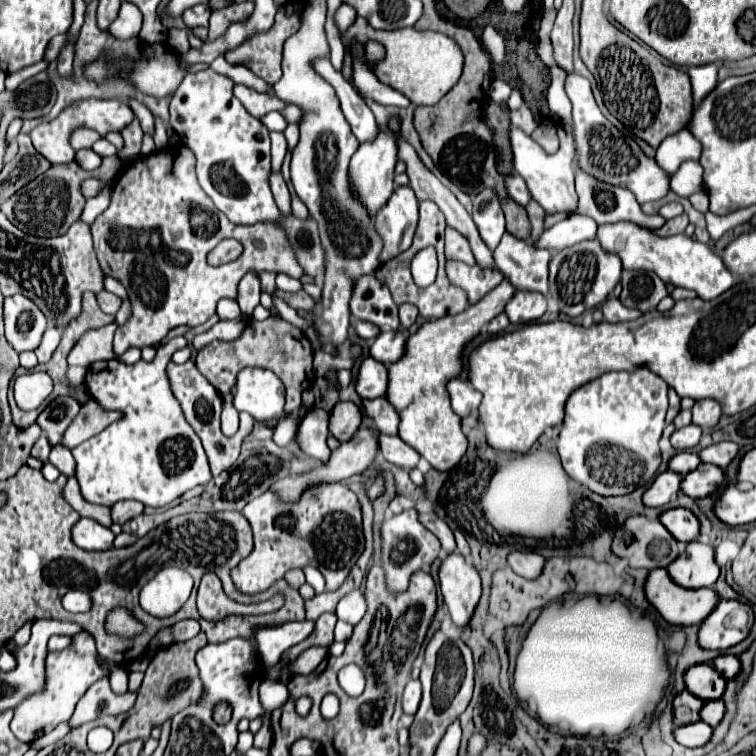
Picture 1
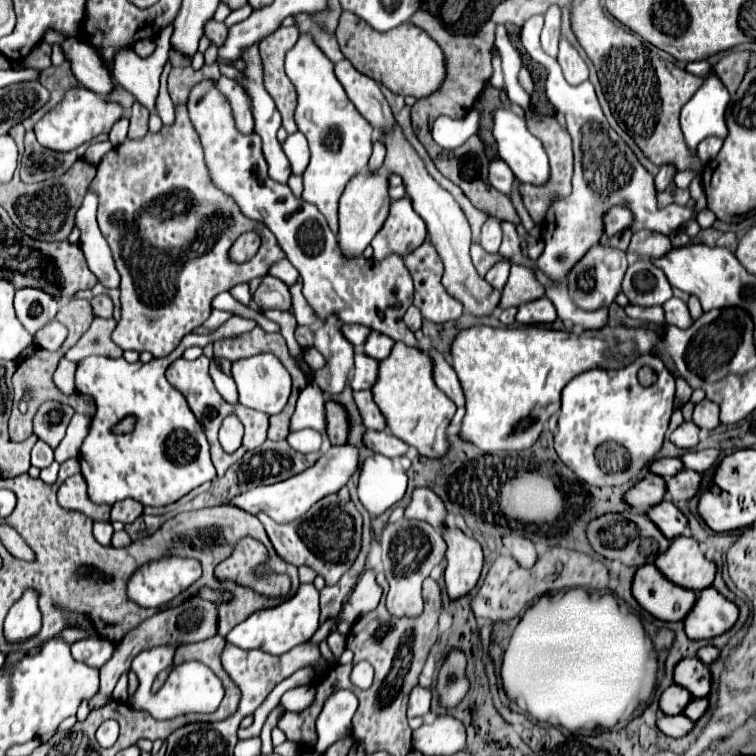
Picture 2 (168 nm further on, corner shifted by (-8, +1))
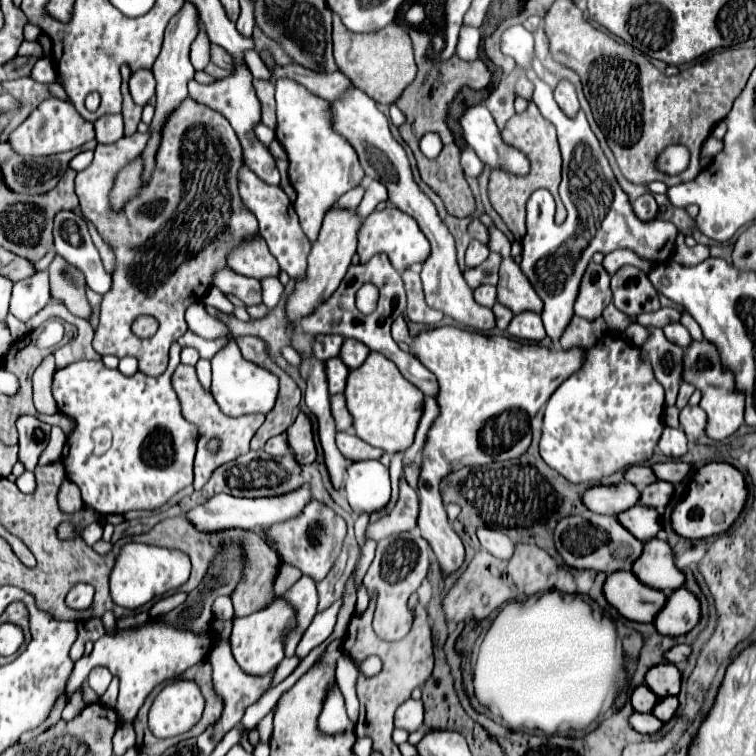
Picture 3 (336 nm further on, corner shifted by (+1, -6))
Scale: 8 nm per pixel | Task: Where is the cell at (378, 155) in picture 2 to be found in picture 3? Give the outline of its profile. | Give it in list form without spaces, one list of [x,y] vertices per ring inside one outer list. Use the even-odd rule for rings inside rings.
[[[363,185],[355,187],[353,191],[345,193],[345,195],[343,195],[339,201],[335,201],[333,209],[355,209],[355,207],[361,203],[361,199],[363,199],[363,193],[365,193],[365,187],[363,187]]]

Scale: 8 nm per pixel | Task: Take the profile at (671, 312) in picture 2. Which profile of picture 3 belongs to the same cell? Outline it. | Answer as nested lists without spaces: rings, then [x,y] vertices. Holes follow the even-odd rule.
[[[669,323],[663,331],[665,331],[665,337],[667,337],[671,343],[675,343],[675,345],[679,345],[679,347],[683,347],[683,349],[687,349],[687,347],[689,347],[689,341],[693,341],[693,339],[689,337],[689,331],[687,331],[681,323]]]

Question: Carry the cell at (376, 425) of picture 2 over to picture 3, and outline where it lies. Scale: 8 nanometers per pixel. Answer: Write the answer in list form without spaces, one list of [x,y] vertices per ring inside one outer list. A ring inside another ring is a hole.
[[[331,395],[331,413],[335,419],[337,431],[349,431],[351,429],[351,415],[345,407],[345,397],[343,395]]]

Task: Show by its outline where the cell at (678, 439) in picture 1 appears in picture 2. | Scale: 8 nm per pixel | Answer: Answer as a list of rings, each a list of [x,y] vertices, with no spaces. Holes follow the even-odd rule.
[[[684,422],[682,426],[678,426],[672,432],[670,442],[674,442],[678,448],[696,448],[698,446],[698,434],[700,434],[700,428],[694,422]]]

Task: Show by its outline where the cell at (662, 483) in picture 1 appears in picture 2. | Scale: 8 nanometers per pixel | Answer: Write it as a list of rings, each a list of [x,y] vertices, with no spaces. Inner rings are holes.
[[[648,474],[644,480],[640,480],[638,484],[634,484],[630,488],[630,492],[626,494],[626,502],[634,508],[648,510],[648,508],[654,508],[656,504],[660,504],[664,494],[666,494],[664,478],[658,474]]]

